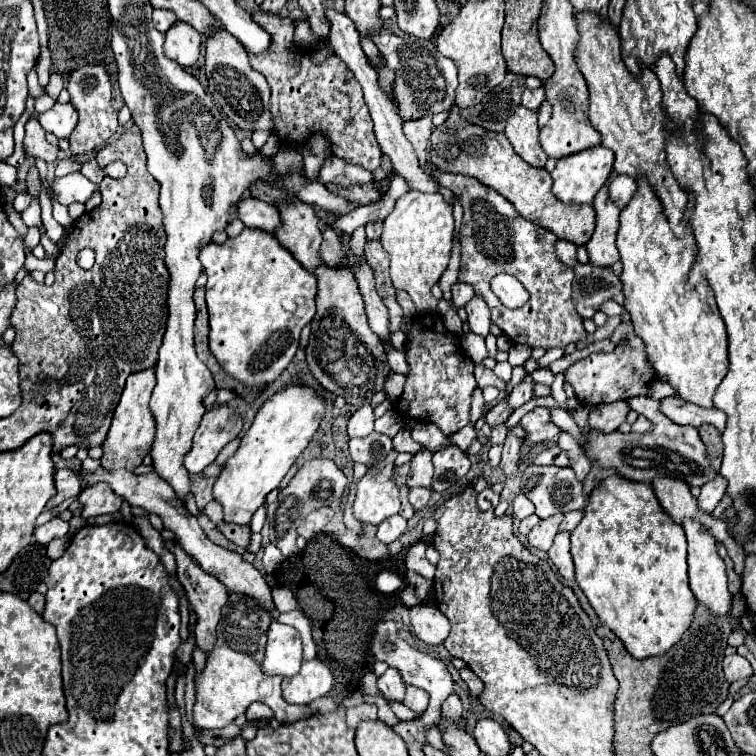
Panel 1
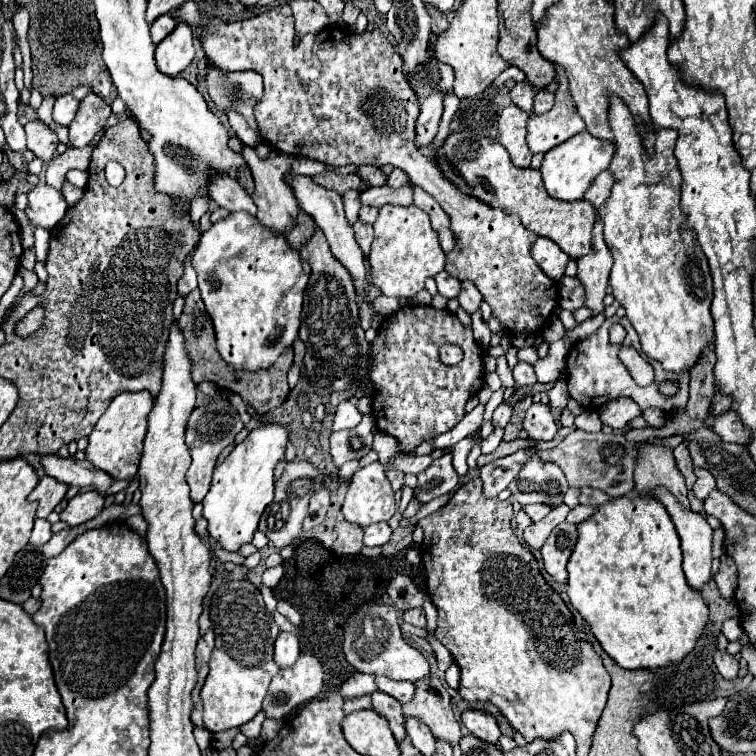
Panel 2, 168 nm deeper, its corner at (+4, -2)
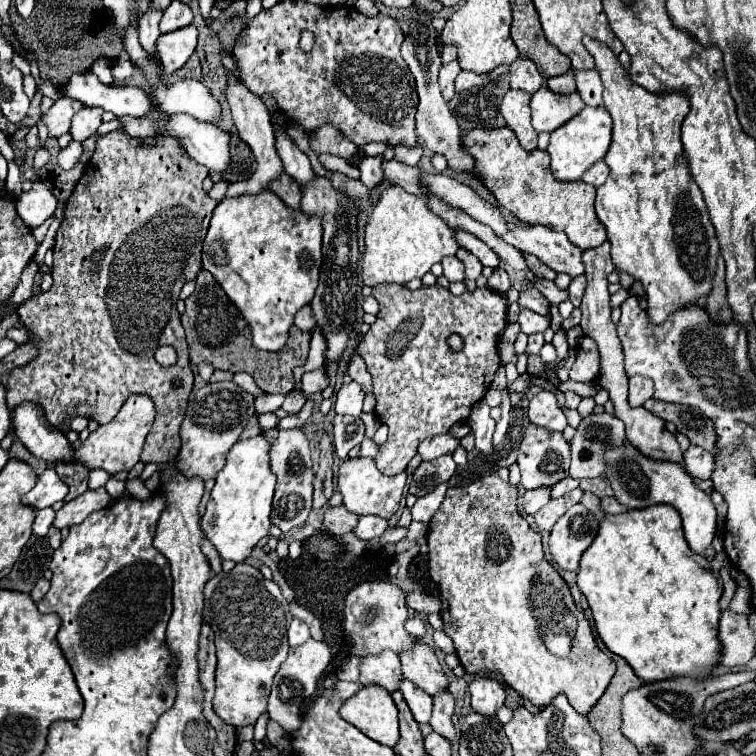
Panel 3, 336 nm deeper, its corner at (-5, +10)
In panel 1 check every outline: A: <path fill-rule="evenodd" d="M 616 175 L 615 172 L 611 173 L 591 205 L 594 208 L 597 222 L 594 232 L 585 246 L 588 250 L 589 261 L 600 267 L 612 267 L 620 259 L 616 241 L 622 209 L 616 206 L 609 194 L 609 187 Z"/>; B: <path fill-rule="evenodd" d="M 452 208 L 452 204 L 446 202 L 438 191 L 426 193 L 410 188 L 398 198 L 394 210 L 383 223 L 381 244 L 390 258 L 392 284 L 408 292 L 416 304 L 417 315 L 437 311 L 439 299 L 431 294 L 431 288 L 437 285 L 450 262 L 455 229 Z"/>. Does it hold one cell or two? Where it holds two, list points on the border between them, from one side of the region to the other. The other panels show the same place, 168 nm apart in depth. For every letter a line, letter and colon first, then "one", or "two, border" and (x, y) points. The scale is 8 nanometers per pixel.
A: one
B: one

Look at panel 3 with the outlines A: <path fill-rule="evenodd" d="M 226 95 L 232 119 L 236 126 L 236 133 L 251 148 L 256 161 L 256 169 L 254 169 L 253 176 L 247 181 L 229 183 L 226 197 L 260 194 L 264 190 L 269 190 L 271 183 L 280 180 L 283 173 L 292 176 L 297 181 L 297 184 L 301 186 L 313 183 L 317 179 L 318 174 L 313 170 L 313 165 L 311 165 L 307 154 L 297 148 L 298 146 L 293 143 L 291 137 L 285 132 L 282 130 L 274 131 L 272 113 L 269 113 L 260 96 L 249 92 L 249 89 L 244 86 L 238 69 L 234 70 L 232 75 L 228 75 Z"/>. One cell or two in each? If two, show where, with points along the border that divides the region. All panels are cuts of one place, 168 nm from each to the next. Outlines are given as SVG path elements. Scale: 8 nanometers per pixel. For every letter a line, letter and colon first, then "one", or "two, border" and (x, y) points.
A: two, border (275, 131), (274, 145), (285, 172)

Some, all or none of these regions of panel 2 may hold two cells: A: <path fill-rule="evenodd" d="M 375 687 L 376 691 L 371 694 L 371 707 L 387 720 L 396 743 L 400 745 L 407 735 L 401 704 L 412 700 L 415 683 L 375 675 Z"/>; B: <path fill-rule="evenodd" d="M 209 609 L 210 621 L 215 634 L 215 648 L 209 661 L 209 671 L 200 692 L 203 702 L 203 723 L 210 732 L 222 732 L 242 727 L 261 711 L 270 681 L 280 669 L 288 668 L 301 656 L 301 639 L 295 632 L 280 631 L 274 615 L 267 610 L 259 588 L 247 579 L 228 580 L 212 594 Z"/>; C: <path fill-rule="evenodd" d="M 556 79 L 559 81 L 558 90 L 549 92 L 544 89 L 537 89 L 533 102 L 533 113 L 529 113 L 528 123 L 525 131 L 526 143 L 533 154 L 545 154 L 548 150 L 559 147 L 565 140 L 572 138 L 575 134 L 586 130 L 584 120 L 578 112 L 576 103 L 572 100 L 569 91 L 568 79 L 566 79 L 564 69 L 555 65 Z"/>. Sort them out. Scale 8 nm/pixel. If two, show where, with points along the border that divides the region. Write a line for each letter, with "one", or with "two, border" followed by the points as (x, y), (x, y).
A: two, border (376, 691), (383, 691), (401, 703)
B: two, border (281, 631), (273, 644), (273, 658), (280, 668)
C: two, border (555, 93), (554, 103), (547, 111), (533, 113)

